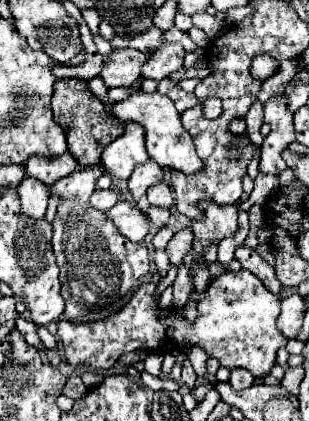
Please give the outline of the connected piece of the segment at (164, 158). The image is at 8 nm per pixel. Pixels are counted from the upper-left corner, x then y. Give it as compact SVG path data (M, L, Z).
M135 90L125 100L113 102L111 104L111 114L115 118L119 118L121 122L137 122L145 128L147 152L149 152L151 160L155 160L159 166L175 168L175 170L181 170L181 172L187 172L187 174L197 172L203 166L201 158L195 152L195 146L193 146L193 140L191 140L189 132L181 126L175 104L167 96L163 96L159 92L147 94L143 90Z

